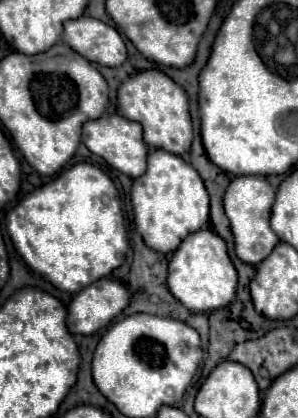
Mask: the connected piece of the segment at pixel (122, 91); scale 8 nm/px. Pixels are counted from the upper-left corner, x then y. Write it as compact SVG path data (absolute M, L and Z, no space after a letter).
M145 69L131 75L127 81L121 83L117 91L117 105L123 117L143 125L143 141L149 147L165 149L175 155L185 155L189 151L193 131L187 93L169 75L161 73L159 69Z

